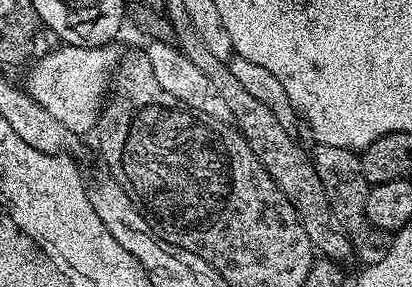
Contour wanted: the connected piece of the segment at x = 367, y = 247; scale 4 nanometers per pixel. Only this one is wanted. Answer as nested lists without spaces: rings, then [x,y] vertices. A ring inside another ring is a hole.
[[[316,144],[313,147],[310,150],[310,157],[314,164],[314,172],[318,172],[318,180],[322,180],[324,185],[326,200],[332,209],[335,225],[344,231],[352,245],[353,255],[357,259],[360,257],[364,266],[378,264],[378,260],[382,260],[382,256],[386,256],[390,249],[390,238],[367,219],[366,202],[370,187],[366,176],[362,176],[359,153],[348,149],[347,146]]]

